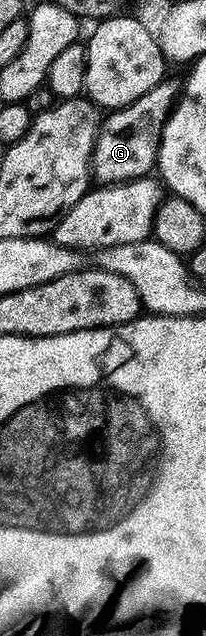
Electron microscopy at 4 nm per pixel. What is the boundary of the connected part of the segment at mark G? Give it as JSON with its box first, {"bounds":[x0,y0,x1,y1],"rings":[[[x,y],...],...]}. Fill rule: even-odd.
{"bounds":[91,79,179,184],"rings":[[[162,79],[131,105],[110,110],[106,114],[109,116],[100,120],[91,158],[91,175],[98,184],[124,183],[148,176],[154,170],[162,127],[179,96],[178,84],[171,79]]]}

